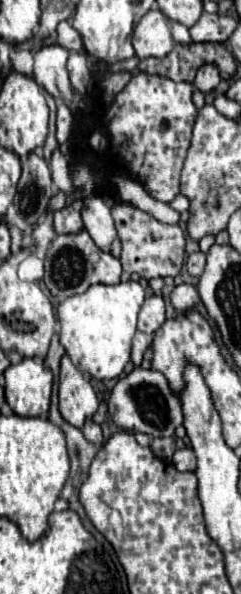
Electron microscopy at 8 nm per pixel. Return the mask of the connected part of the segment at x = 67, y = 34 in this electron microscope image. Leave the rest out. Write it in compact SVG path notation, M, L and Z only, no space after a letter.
M62 22L58 26L58 44L70 52L80 52L80 54L86 54L84 50L84 44L82 44L82 38L80 34L72 28L70 22Z

